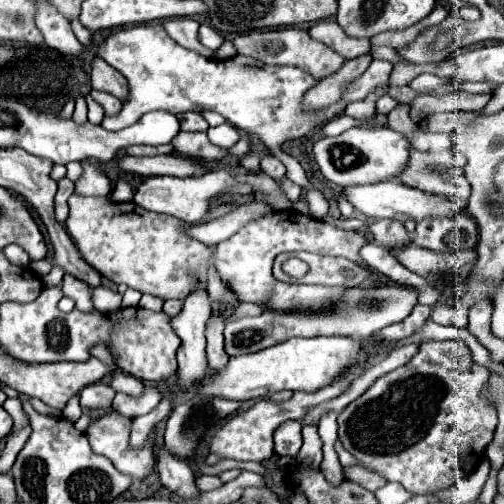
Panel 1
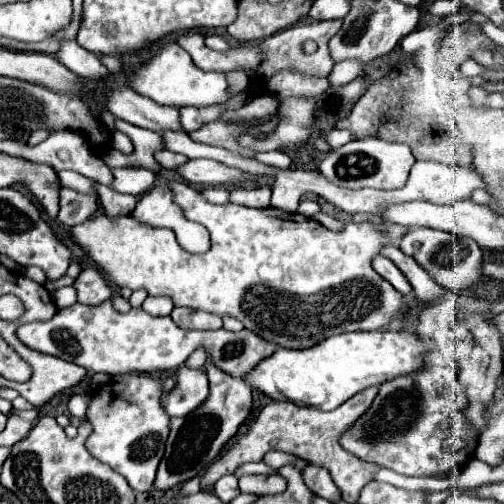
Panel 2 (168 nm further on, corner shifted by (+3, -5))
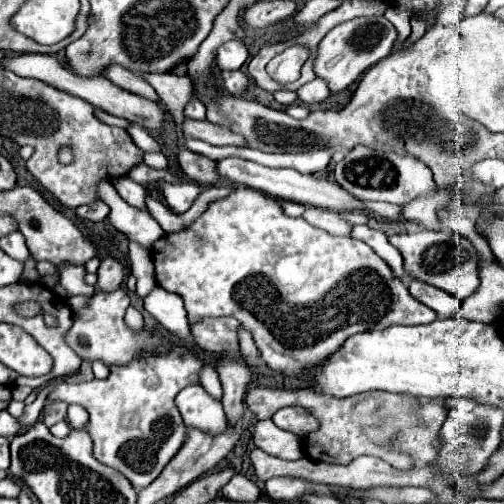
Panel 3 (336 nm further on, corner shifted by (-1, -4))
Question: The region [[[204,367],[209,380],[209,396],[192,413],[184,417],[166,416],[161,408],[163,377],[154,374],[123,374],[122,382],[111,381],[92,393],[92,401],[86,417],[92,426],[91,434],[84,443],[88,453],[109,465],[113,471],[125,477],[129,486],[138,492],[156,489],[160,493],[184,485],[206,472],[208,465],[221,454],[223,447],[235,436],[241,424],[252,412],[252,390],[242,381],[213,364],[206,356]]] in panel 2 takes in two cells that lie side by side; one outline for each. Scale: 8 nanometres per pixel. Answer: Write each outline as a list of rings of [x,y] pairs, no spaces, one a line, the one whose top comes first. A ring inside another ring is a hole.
[[[206,356],[204,367],[209,380],[209,396],[192,413],[184,417],[170,416],[169,435],[165,442],[165,452],[158,465],[153,489],[160,493],[184,485],[206,472],[208,465],[221,454],[223,447],[235,436],[241,424],[252,412],[252,390],[242,381],[213,364],[211,356]]]
[[[123,374],[121,383],[111,381],[103,388],[93,391],[92,401],[87,410],[86,417],[92,426],[91,434],[84,443],[88,453],[125,477],[129,486],[137,493],[153,489],[169,435],[170,416],[166,416],[161,408],[162,380],[163,377],[154,374]]]

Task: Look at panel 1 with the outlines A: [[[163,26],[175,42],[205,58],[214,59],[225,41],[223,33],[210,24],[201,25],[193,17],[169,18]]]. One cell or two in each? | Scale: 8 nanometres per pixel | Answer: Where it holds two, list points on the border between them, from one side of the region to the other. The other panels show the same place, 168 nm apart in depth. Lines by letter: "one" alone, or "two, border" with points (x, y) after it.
A: two, border (201, 25), (198, 29), (199, 41), (216, 50)

